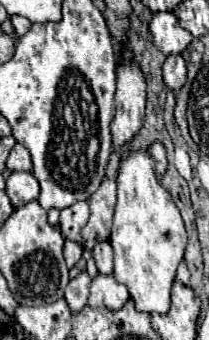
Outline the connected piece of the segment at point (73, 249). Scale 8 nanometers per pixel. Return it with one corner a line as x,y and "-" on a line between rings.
65,239
65,245
63,245
63,255
65,255
65,261
67,261
67,267
71,269
79,259
81,259
81,245
77,241
71,241
71,239

